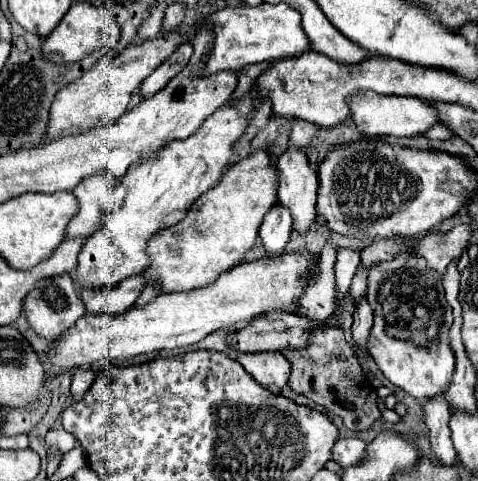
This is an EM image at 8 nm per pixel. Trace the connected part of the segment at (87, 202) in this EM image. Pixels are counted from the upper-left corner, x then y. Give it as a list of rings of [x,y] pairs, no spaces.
[[[98,173],[84,179],[72,193],[78,199],[78,213],[68,223],[66,239],[82,237],[88,239],[104,225],[104,215],[108,215],[108,207],[112,207],[112,191],[114,179]]]

